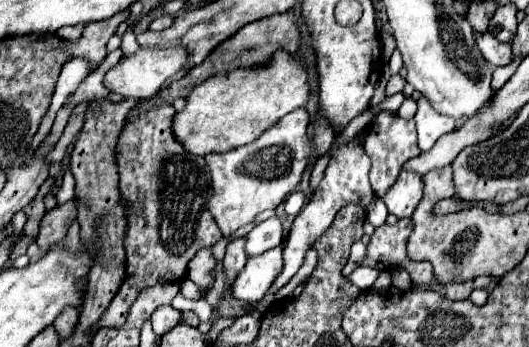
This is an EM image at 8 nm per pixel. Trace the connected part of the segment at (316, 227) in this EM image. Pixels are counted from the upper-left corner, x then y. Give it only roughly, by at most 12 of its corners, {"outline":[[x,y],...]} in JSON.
{"outline":[[356,143],[336,149],[324,179],[296,215],[284,271],[258,303],[300,269],[308,249],[348,203],[368,207],[370,159]]}

